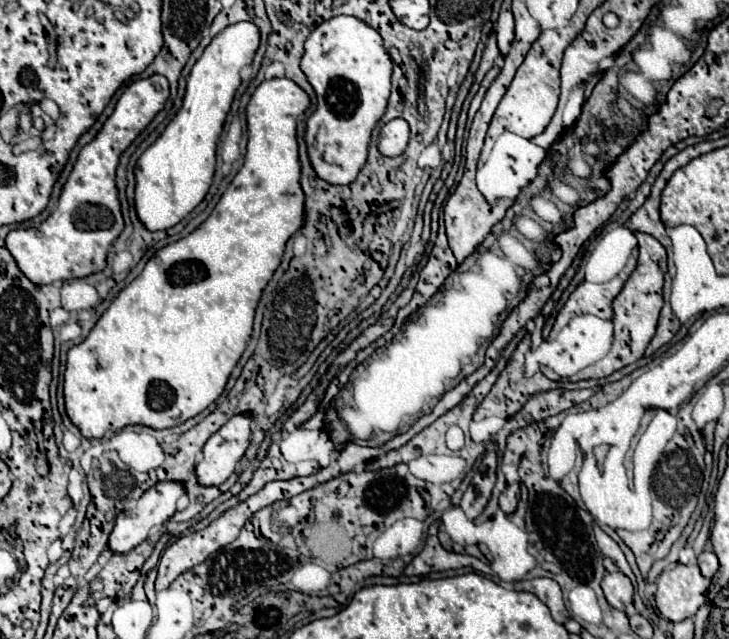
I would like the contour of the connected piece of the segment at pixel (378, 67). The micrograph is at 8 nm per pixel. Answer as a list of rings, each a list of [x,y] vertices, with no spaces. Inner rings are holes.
[[[347,15],[323,21],[319,27],[313,29],[313,33],[305,41],[301,71],[307,75],[307,81],[313,85],[317,93],[317,109],[307,119],[307,131],[305,131],[309,163],[319,179],[331,185],[349,185],[365,165],[371,131],[385,113],[391,91],[391,59],[383,49],[381,35],[363,21]]]

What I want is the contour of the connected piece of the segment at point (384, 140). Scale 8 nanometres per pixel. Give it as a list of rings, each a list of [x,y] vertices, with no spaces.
[[[393,119],[383,125],[379,135],[379,151],[385,157],[397,157],[405,151],[409,141],[409,125],[405,119]]]

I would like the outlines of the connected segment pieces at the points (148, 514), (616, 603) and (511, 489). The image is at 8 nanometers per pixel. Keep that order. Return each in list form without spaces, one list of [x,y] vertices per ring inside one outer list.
[[[163,481],[163,483],[157,483],[155,487],[151,487],[139,501],[135,507],[131,509],[125,509],[117,515],[115,519],[115,527],[109,535],[109,549],[113,553],[119,553],[119,555],[125,555],[125,551],[131,551],[133,547],[137,547],[137,543],[143,543],[151,531],[151,527],[157,527],[157,525],[163,525],[173,513],[175,513],[175,503],[177,499],[185,493],[183,485],[181,483],[173,483],[173,481]]]
[[[619,571],[607,573],[601,581],[601,589],[603,589],[609,605],[619,611],[625,611],[625,607],[633,601],[633,585],[631,585],[629,577],[625,577]]]
[[[515,481],[515,483],[509,483],[507,489],[501,493],[499,505],[501,505],[501,509],[503,509],[505,513],[513,513],[513,511],[515,511],[517,501],[519,501],[519,491],[521,491],[519,481]]]

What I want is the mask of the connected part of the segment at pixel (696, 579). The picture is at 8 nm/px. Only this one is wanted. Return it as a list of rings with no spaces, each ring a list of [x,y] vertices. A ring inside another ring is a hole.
[[[697,565],[667,567],[657,579],[655,603],[659,613],[669,621],[685,621],[697,613],[707,599],[709,579],[705,579]]]

